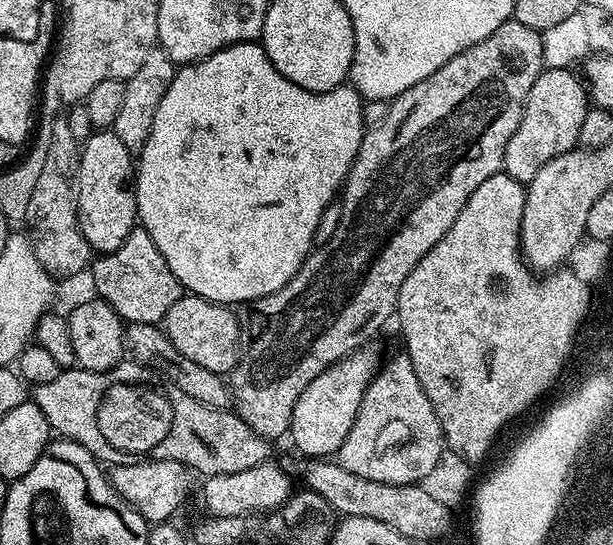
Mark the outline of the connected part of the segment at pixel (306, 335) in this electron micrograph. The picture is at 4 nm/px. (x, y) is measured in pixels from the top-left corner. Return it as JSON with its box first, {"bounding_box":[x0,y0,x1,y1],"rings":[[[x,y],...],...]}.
{"bounding_box":[229,17,544,441],"rings":[[[512,17],[497,29],[493,29],[493,33],[489,33],[489,37],[485,37],[485,41],[477,41],[469,49],[457,53],[457,57],[445,61],[445,65],[441,65],[441,69],[437,69],[437,73],[425,77],[425,81],[417,81],[417,85],[413,85],[413,89],[405,89],[405,93],[401,93],[396,99],[390,100],[390,107],[385,119],[377,126],[368,127],[364,130],[363,140],[357,149],[357,157],[353,161],[351,171],[347,175],[347,181],[341,192],[341,202],[338,204],[341,209],[341,222],[337,225],[337,233],[333,233],[333,237],[325,246],[315,247],[301,265],[301,269],[297,269],[297,273],[284,287],[277,289],[277,293],[269,293],[265,298],[255,300],[244,310],[247,312],[241,315],[239,346],[242,350],[239,352],[239,359],[235,363],[235,368],[229,373],[229,386],[235,414],[242,417],[245,425],[249,425],[249,429],[253,429],[253,433],[257,433],[262,439],[268,441],[276,441],[275,439],[281,438],[282,435],[284,438],[291,430],[293,405],[297,401],[297,397],[301,397],[301,393],[305,393],[305,385],[309,385],[309,381],[313,381],[313,377],[317,377],[325,369],[338,363],[349,352],[358,351],[360,347],[371,341],[371,338],[382,329],[383,322],[390,315],[392,318],[396,314],[395,306],[399,300],[399,290],[405,277],[409,277],[409,273],[413,273],[413,269],[419,264],[421,257],[425,257],[425,253],[429,253],[429,249],[433,249],[433,245],[437,245],[437,241],[441,241],[441,237],[445,237],[445,233],[449,233],[453,221],[457,221],[457,213],[461,213],[461,209],[465,209],[465,201],[469,201],[473,189],[478,189],[484,181],[489,181],[489,177],[498,175],[503,171],[505,145],[509,145],[509,137],[513,137],[513,133],[517,133],[517,125],[521,125],[523,106],[529,97],[529,89],[533,89],[533,81],[537,81],[537,77],[544,70],[542,34],[529,29],[529,25],[521,25]]]}

